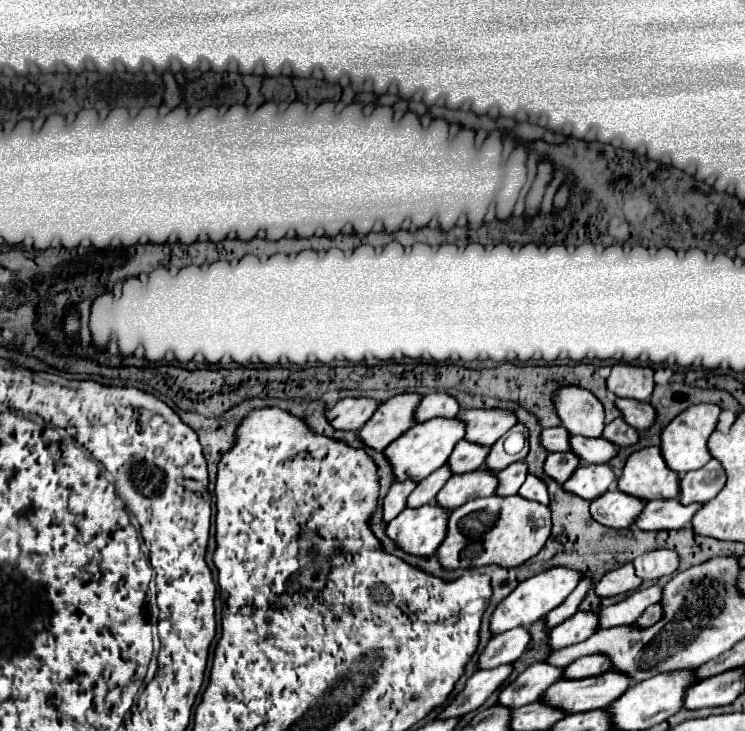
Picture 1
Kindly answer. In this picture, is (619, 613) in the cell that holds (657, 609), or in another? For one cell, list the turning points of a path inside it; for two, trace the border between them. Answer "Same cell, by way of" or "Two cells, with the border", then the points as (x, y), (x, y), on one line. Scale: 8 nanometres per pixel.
Two cells, with the border (631, 627), (632, 622), (635, 622), (636, 618), (639, 618), (643, 614), (643, 611), (647, 609), (647, 607), (655, 605), (655, 603), (661, 602)

